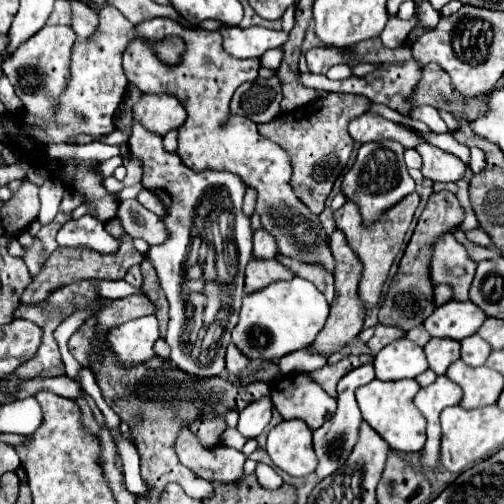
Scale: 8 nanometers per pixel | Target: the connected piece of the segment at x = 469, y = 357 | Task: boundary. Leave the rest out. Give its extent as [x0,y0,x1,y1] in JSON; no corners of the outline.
[460,334,492,366]

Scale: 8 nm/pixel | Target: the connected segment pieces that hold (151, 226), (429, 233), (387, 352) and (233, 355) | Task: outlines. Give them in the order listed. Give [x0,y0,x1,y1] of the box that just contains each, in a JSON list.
[[116,200,170,246],[378,192,464,330],[374,338,428,380],[226,344,248,374]]

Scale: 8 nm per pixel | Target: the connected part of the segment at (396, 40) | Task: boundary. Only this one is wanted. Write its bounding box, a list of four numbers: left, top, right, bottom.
[380,16,418,48]

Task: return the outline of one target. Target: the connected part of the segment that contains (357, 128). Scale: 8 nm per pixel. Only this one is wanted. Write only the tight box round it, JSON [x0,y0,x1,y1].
[348,114,422,148]

